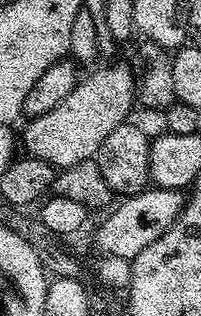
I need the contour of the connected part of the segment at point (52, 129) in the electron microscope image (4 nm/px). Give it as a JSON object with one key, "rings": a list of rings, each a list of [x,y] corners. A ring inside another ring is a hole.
{"rings":[[[113,62],[113,67],[97,66],[93,75],[77,82],[76,87],[66,97],[66,101],[54,105],[50,113],[25,122],[22,131],[22,147],[29,156],[41,159],[57,169],[78,165],[87,159],[95,159],[102,141],[114,133],[119,123],[125,122],[133,114],[138,99],[138,79],[124,63]]]}

